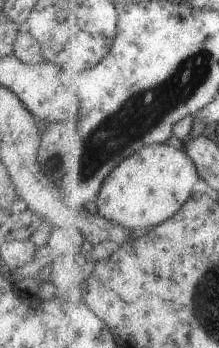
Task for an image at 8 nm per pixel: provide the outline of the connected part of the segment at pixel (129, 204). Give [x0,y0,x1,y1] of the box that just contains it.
[93,141,199,230]

